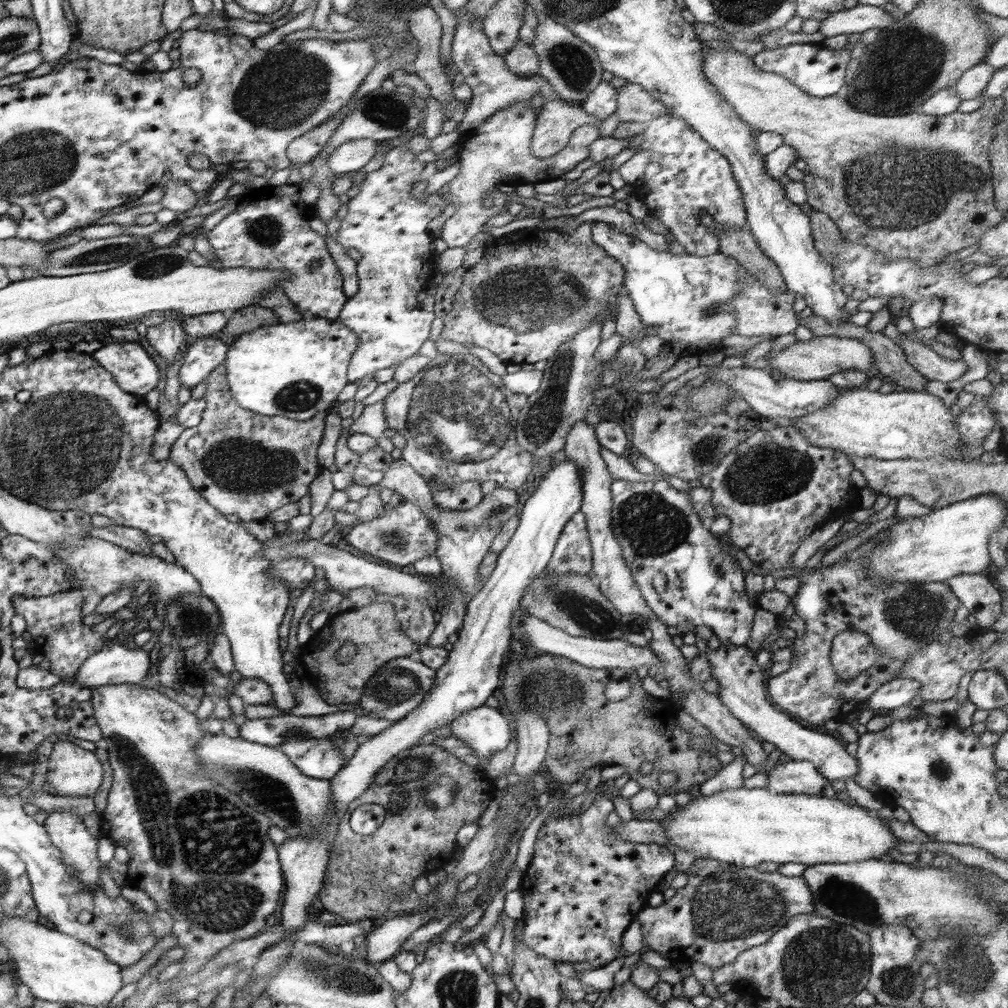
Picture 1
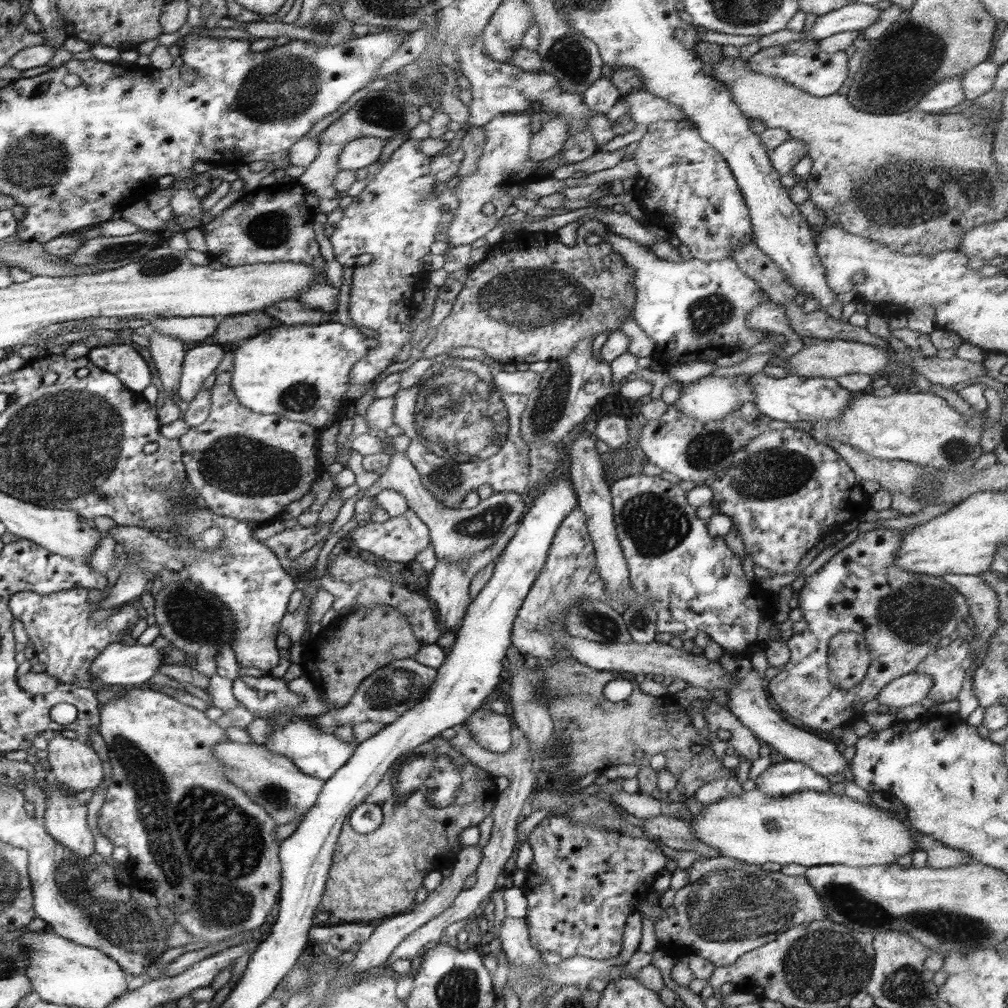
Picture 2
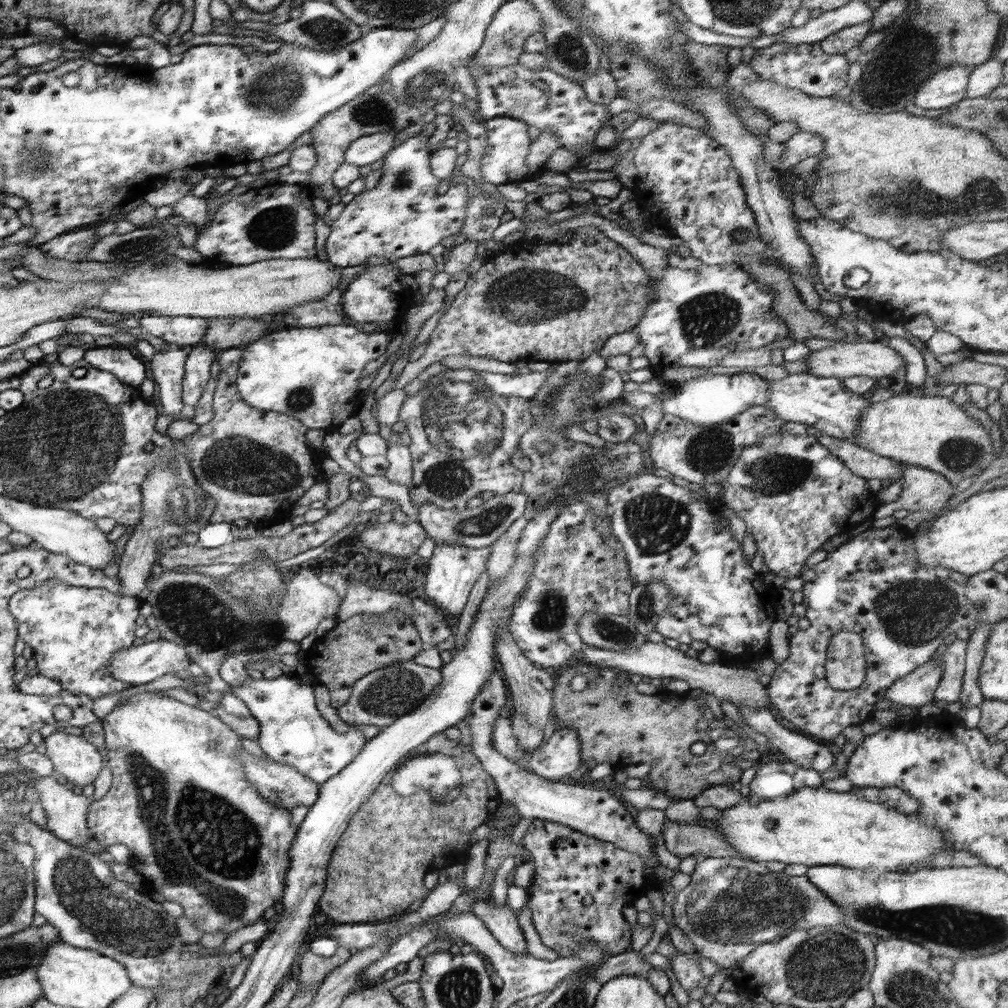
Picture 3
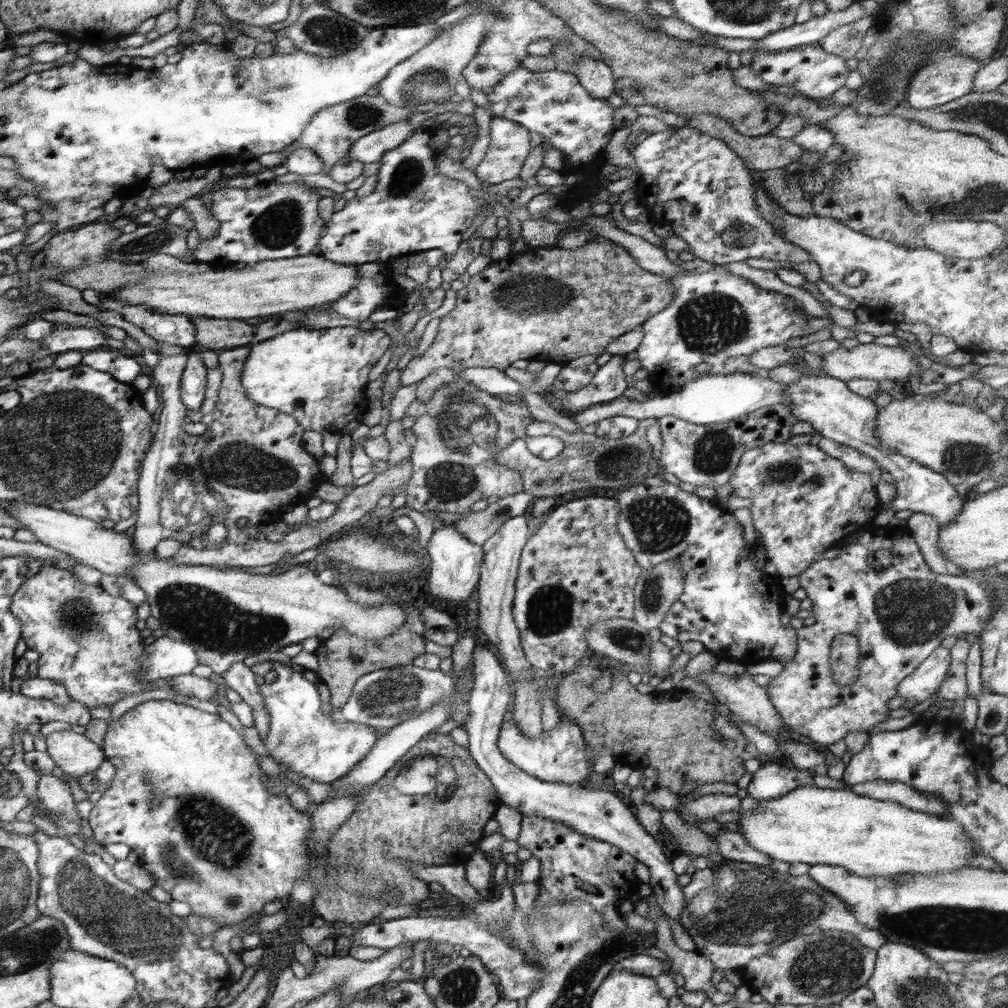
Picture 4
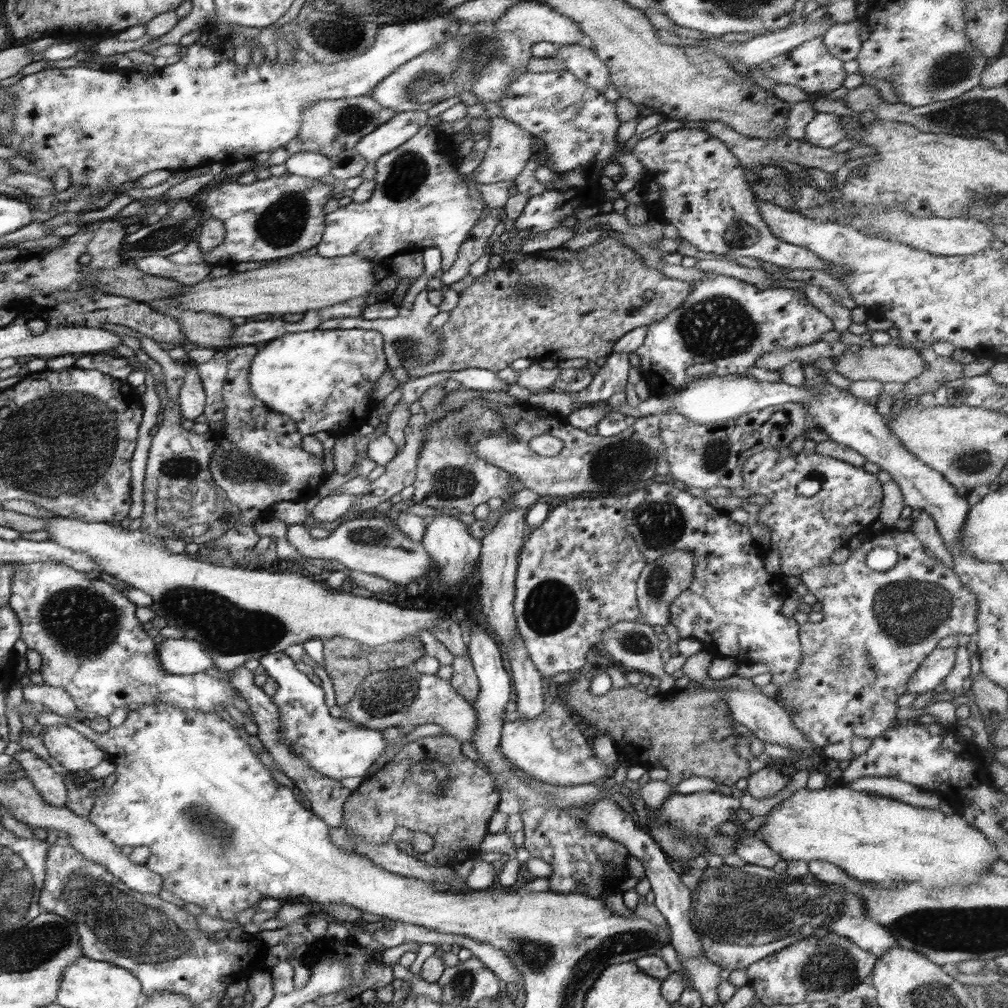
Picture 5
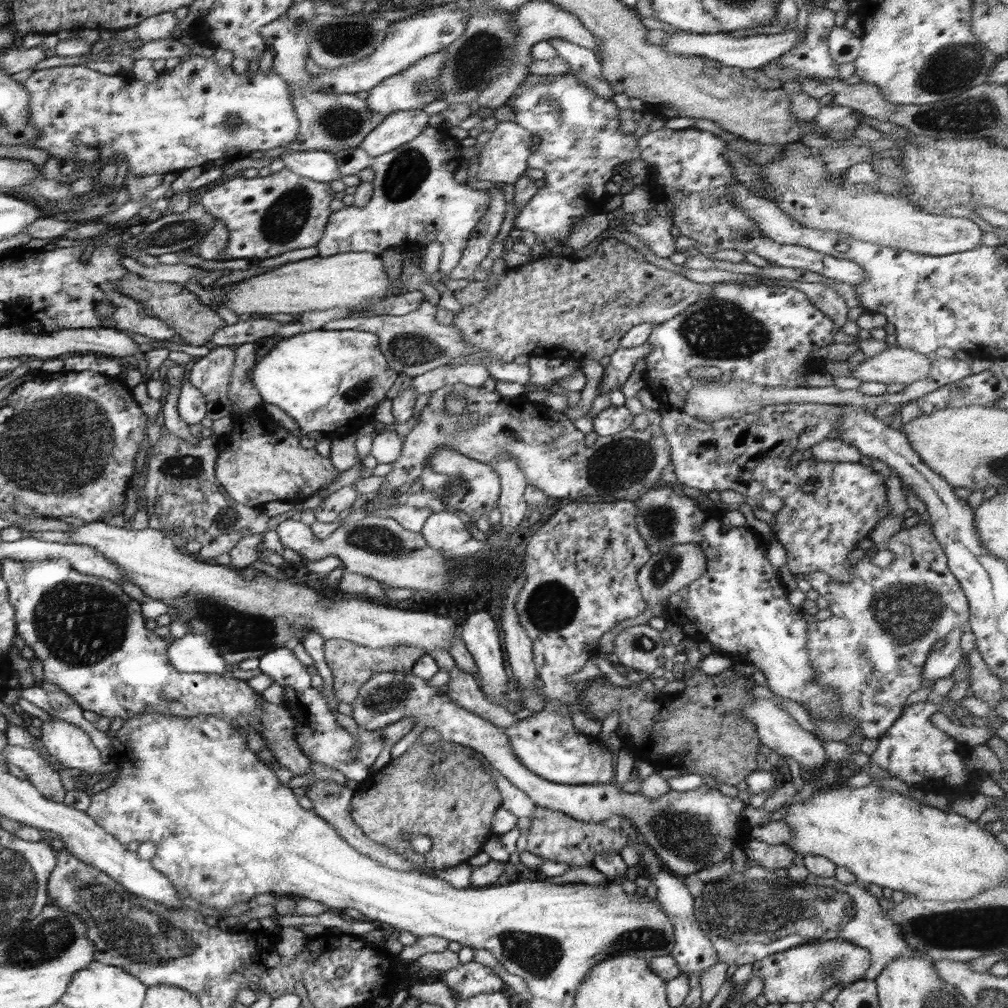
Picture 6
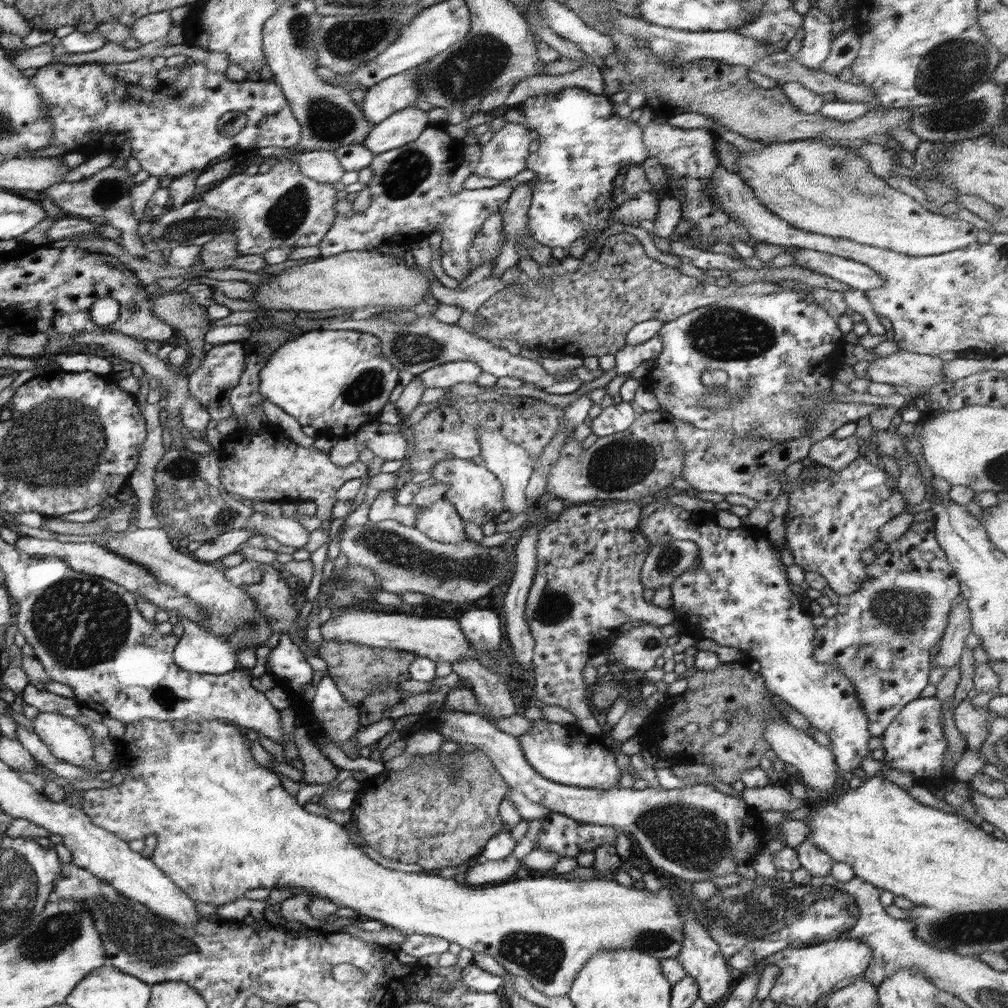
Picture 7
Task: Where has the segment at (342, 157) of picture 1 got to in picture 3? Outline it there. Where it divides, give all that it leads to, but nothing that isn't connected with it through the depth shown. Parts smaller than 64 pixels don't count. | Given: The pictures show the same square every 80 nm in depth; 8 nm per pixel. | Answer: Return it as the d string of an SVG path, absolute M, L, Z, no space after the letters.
M382 132L358 138L344 153L344 162L362 167L384 159L394 147L396 134L396 132Z

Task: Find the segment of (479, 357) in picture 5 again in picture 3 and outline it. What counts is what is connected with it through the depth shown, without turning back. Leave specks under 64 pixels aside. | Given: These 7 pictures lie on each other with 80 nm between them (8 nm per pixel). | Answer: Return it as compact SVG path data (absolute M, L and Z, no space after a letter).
M591 221L574 233L572 240L565 244L544 244L523 238L486 259L482 267L470 275L465 288L456 294L450 308L439 318L424 355L417 361L406 363L393 389L404 388L430 364L440 363L443 358L457 354L512 364L536 360L552 364L586 360L614 334L636 327L651 302L651 276L626 249L606 238Z

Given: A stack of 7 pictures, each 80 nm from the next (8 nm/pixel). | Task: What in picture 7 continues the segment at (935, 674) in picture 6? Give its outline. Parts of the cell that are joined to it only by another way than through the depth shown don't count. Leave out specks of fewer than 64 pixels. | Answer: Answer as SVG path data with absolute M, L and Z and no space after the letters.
M962 596L956 598L956 604L950 612L950 620L946 626L944 635L940 640L940 651L930 658L929 668L936 666L944 667L946 671L958 665L964 652L964 641L966 637L973 632L972 624L970 624L970 612L968 606Z

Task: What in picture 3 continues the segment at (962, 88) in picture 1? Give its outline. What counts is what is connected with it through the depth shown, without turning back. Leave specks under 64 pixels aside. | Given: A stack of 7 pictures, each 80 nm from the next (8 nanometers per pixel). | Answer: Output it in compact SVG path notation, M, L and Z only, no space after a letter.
M994 59L975 66L969 76L966 98L982 98L1002 85L1005 62Z

